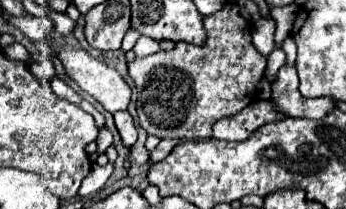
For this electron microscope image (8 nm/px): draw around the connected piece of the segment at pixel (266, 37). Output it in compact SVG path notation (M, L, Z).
M261 18L257 24L253 24L253 44L261 54L265 54L265 58L275 48L273 32L275 32L275 22L271 18Z

